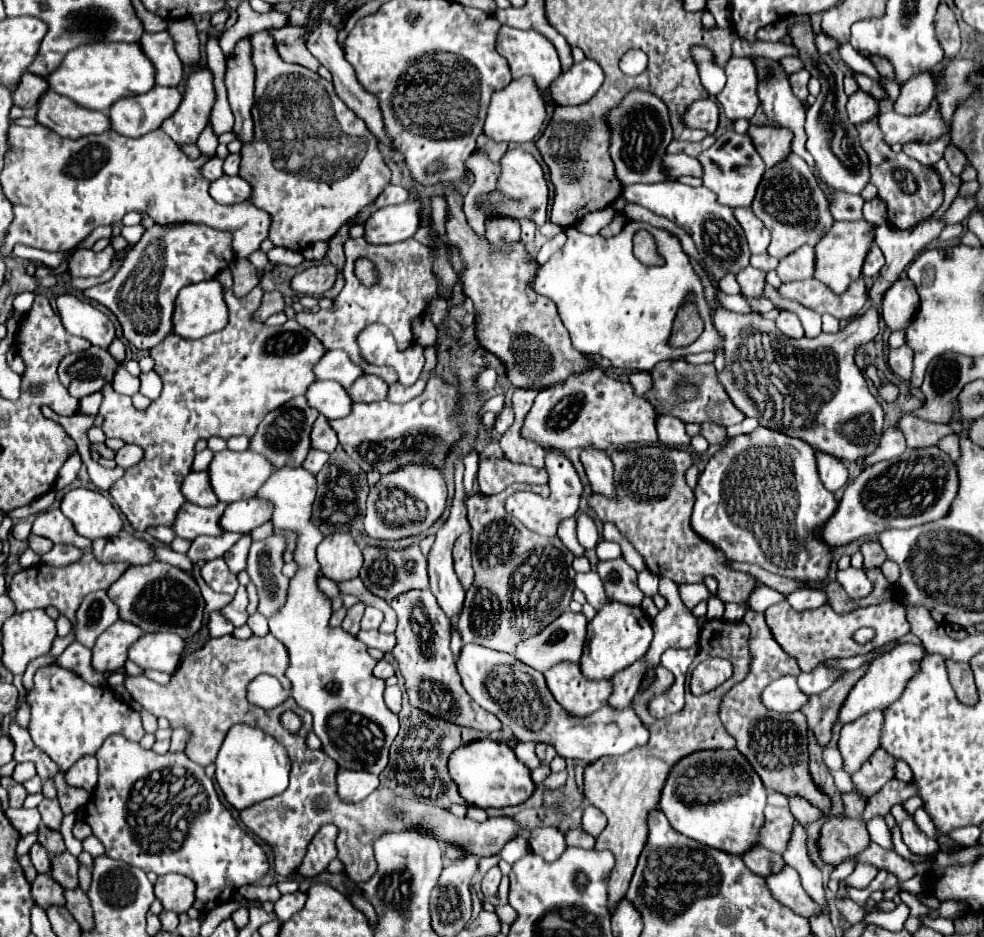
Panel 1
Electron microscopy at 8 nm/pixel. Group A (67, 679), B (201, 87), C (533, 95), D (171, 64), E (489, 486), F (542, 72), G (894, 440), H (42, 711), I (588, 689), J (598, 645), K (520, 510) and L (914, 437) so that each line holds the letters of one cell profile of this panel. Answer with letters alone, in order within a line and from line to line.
A H
B
C
D
E
F
G
I
J
K
L

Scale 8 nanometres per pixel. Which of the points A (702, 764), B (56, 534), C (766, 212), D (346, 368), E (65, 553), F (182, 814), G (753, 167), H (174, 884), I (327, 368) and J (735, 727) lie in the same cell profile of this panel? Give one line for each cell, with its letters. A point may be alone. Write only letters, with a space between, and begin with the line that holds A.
A
B
C
D I
E
F
G
H
J

